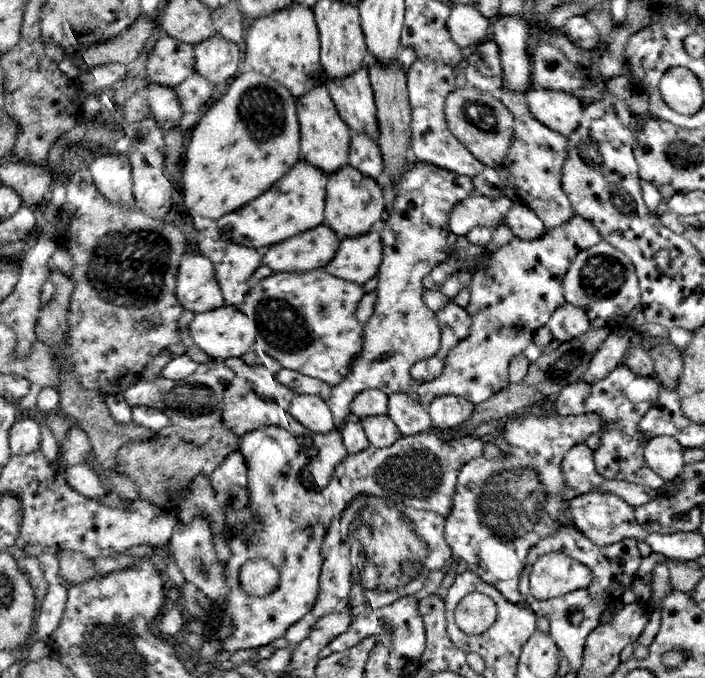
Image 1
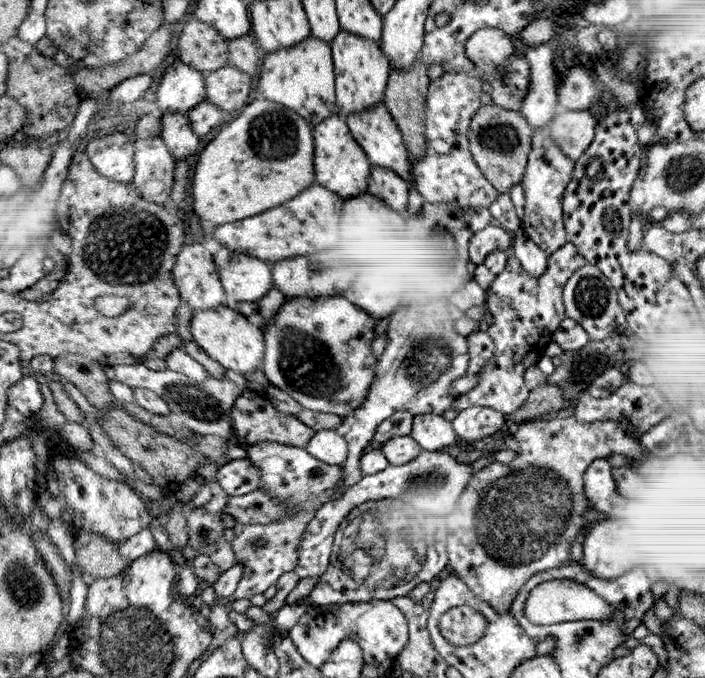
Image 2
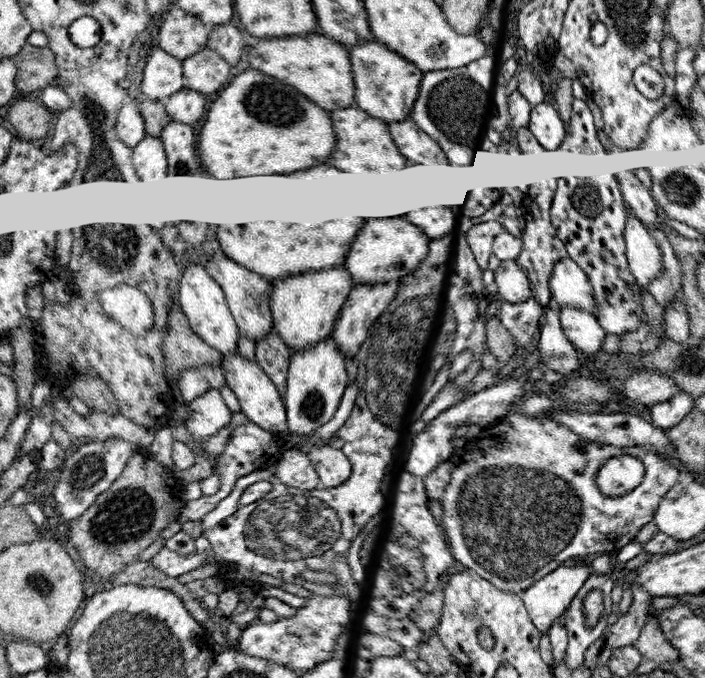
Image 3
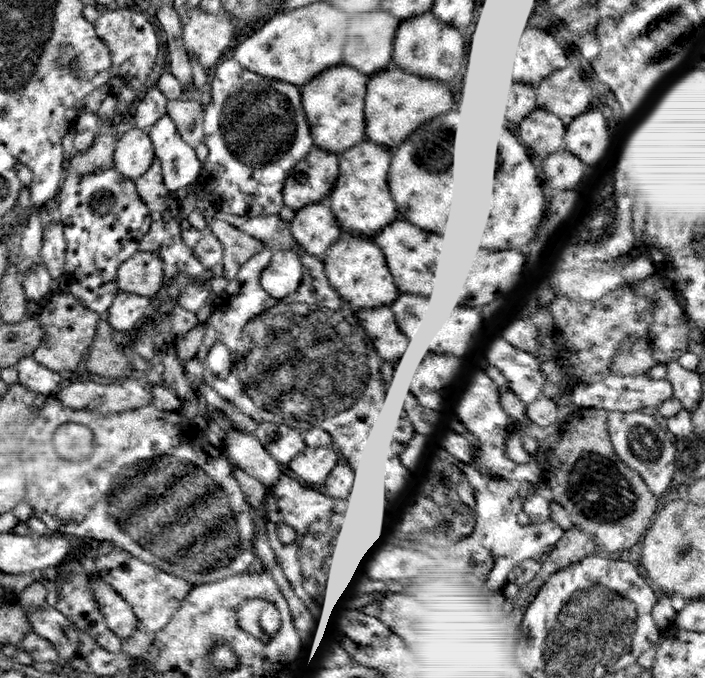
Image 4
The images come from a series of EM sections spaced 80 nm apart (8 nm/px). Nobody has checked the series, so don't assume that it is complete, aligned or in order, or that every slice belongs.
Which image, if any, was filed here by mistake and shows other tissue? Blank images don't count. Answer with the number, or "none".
none

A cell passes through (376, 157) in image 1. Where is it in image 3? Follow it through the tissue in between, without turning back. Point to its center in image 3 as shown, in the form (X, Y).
(429, 212)

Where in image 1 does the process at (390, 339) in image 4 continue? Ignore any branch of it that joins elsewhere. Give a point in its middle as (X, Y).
(360, 259)

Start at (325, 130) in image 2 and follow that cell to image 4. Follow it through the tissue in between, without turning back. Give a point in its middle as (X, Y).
(361, 204)

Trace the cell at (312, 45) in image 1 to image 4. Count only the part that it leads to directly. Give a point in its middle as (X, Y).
(397, 99)

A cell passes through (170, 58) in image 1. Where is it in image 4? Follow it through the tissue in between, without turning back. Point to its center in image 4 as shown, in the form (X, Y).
(587, 138)

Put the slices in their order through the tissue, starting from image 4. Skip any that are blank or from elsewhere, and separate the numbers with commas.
4, 3, 2, 1

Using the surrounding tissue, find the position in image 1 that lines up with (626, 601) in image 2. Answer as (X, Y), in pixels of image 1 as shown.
(618, 568)

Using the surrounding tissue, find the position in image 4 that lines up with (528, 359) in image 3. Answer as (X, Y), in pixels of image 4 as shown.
(165, 353)

